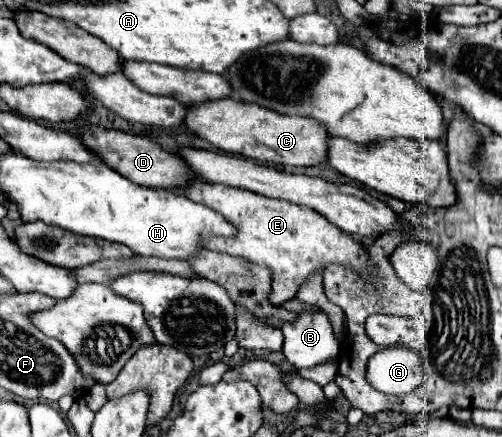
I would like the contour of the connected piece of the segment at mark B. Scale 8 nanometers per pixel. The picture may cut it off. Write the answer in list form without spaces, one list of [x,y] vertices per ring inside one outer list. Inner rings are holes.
[[[320,309],[300,311],[296,321],[286,321],[282,325],[282,333],[282,353],[290,365],[296,365],[298,369],[316,367],[326,359],[336,357],[340,351],[330,321]]]

